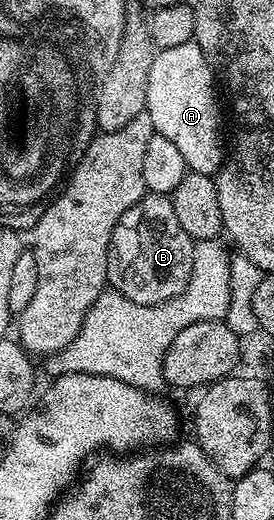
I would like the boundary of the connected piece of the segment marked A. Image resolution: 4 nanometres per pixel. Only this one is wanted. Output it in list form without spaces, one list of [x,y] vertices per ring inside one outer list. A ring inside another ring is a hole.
[[[193,41],[177,45],[175,49],[157,51],[154,65],[150,65],[150,85],[146,89],[146,114],[152,122],[153,132],[178,145],[189,171],[211,176],[223,167],[226,158],[226,143],[220,140],[216,87],[218,91],[213,64]]]

